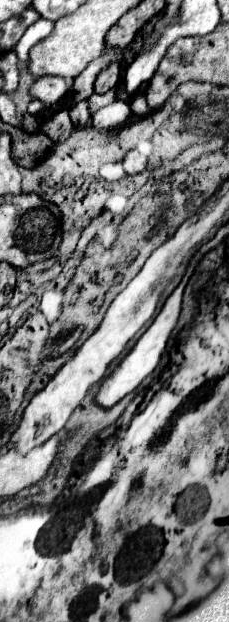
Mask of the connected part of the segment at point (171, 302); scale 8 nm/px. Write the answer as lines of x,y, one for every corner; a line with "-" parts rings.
185,281
167,297
167,301
165,301
163,309
159,311
159,315
153,319
153,323
147,327
147,331
137,339
137,343
131,347
131,351
121,359
121,363
117,365
117,369
115,369
111,375
107,375
107,377
103,379
99,391
97,391
95,397
93,397
93,401
95,401
99,407
109,409
109,407
113,407
115,403
119,403
127,393
131,393
131,391
133,391
147,375
151,375
153,369
159,365
159,357
163,355
163,349
165,349
165,345
167,345
167,339
169,339
169,335
171,335
171,331
173,331
173,327
175,327
175,323
177,323
177,319
179,319
179,311
181,311
179,307
181,307
183,287
185,287

